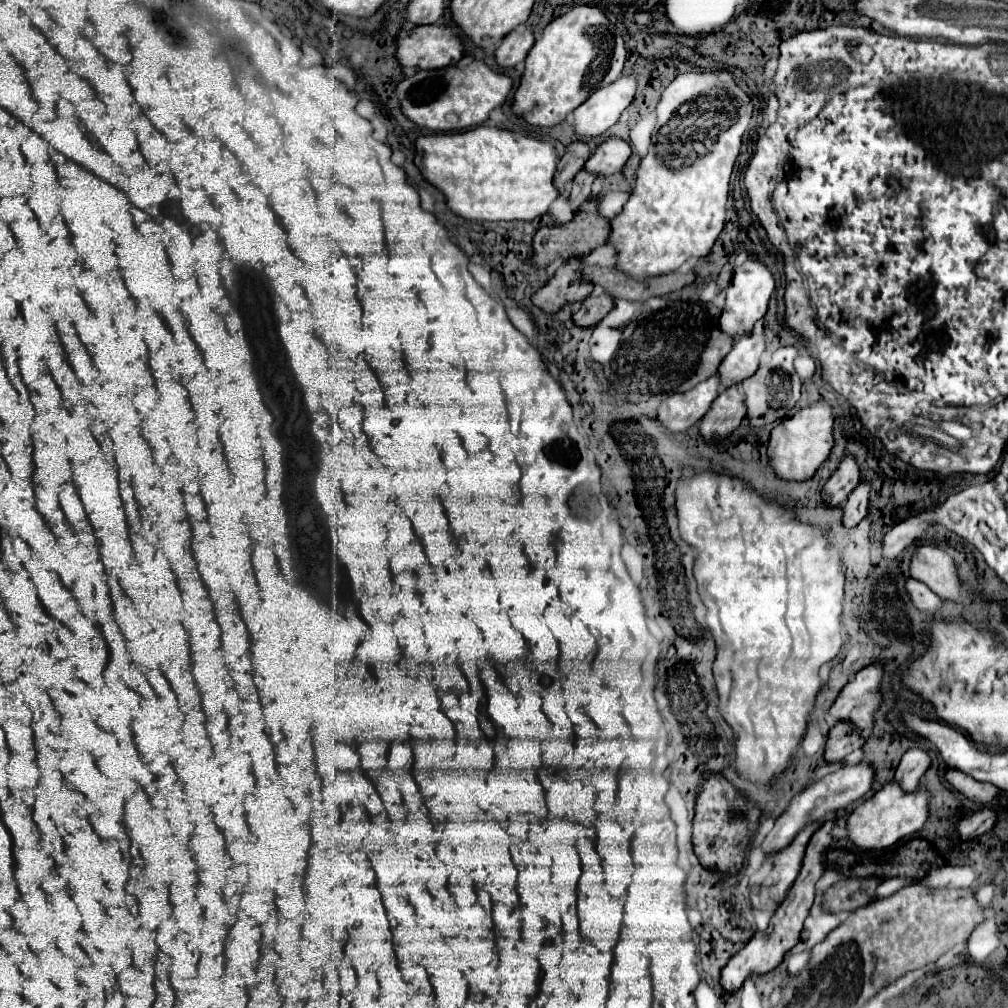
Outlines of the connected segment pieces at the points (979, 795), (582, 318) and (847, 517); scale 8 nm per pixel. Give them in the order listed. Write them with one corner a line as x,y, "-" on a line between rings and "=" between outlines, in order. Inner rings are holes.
949,770
945,774
947,782
957,788
959,792
963,792
967,798
971,798
973,802
981,802
981,804
991,804
995,800
997,794
1001,794
999,788
993,788
991,784
983,784
983,782
977,782
969,776
965,776
963,772
957,772
957,770
=
583,300
579,312
573,314
573,322
583,328
593,328
603,320
603,316
613,308
615,302
605,302
605,300
=
863,482
849,494
847,504
843,508
843,524
845,526
849,526
849,528
857,526
857,522
861,522
867,516
869,492
871,492
871,484

